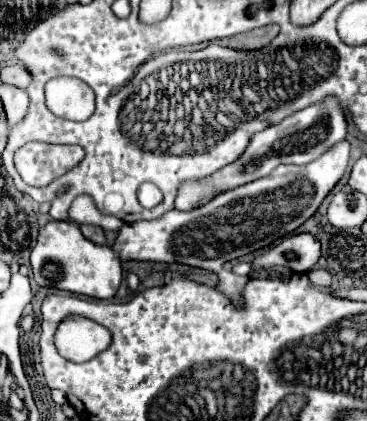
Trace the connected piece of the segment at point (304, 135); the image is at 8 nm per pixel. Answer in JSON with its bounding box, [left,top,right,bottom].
[174,97,346,211]

